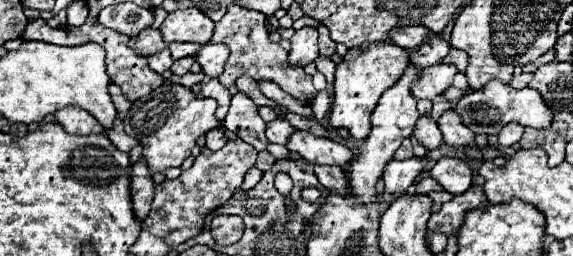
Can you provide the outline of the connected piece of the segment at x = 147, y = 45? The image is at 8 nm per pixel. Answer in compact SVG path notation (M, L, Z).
M147 27L145 31L141 31L139 41L135 43L133 49L147 57L147 55L153 55L155 51L159 51L161 47L165 47L165 43L161 41L161 31L153 29L153 27Z

